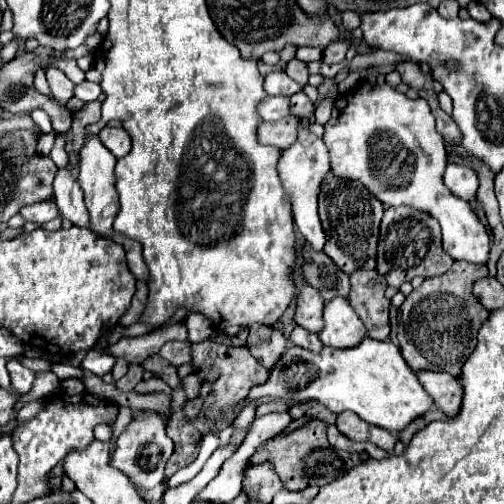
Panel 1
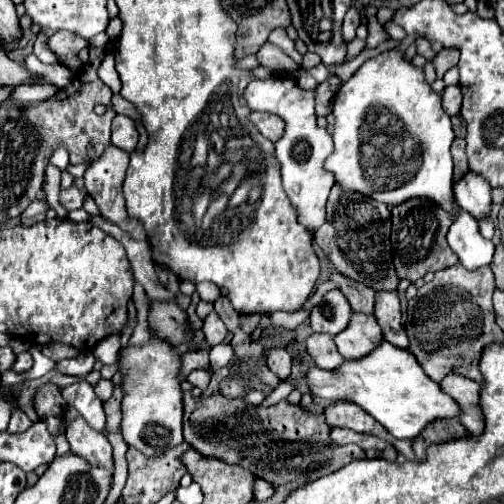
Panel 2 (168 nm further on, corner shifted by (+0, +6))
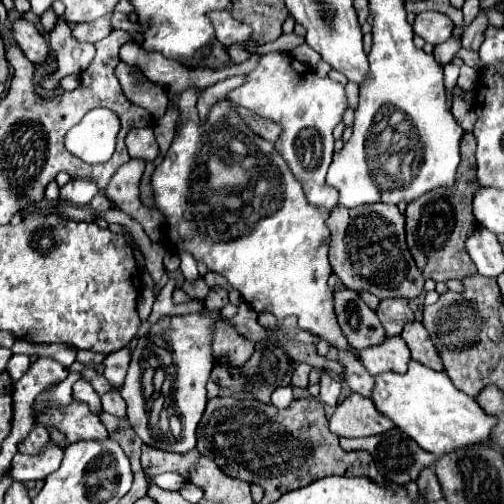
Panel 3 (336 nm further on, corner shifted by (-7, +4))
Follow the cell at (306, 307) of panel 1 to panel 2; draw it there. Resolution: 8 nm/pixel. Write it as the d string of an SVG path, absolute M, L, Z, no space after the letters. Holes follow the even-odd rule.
M333 289L333 291L327 291L321 303L311 309L309 323L313 331L337 335L349 323L349 313L351 313L351 307L345 301L343 293L339 293L339 289Z

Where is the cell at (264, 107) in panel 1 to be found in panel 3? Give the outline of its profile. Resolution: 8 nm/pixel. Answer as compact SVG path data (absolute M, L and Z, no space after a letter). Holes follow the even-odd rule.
M276 51L262 55L256 69L246 75L240 87L228 93L228 99L282 127L282 133L274 143L276 151L284 157L294 177L302 183L308 203L332 211L336 207L338 195L336 189L326 185L326 171L334 155L332 131L348 109L344 87L328 77L318 77L310 65L300 63L290 53Z

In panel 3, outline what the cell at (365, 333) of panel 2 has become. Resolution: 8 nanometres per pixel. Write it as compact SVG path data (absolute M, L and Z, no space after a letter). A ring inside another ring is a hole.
M388 337L380 347L368 347L368 351L358 351L362 365L370 375L380 373L406 373L408 363L412 361L410 349L402 337Z

